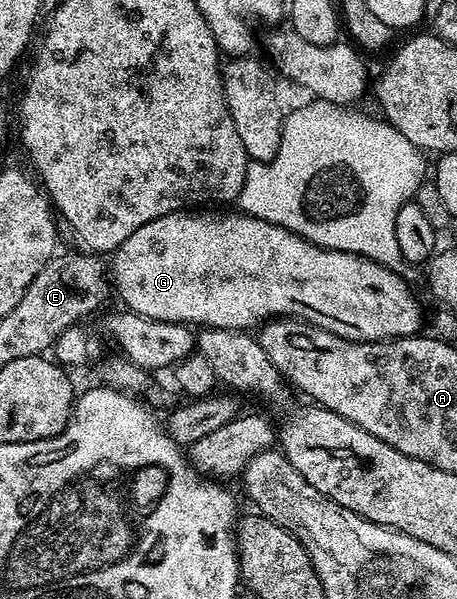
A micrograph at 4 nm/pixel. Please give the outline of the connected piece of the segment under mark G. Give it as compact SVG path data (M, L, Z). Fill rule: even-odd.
M183 210L156 218L152 222L148 222L148 226L140 226L140 230L136 230L136 234L132 234L132 238L128 238L114 251L108 264L113 291L116 296L118 292L119 298L126 303L123 305L129 311L153 320L163 320L187 326L201 326L202 328L223 328L237 332L257 329L263 322L275 318L304 320L306 323L314 324L332 334L343 336L346 340L394 340L397 336L416 336L423 331L422 308L418 305L413 290L406 285L405 278L398 276L402 274L399 274L395 269L386 268L383 264L377 264L374 260L357 256L351 252L322 248L319 244L313 244L303 236L289 232L286 228L276 226L272 222L264 222L255 216L247 216L241 211L226 211L230 210Z

